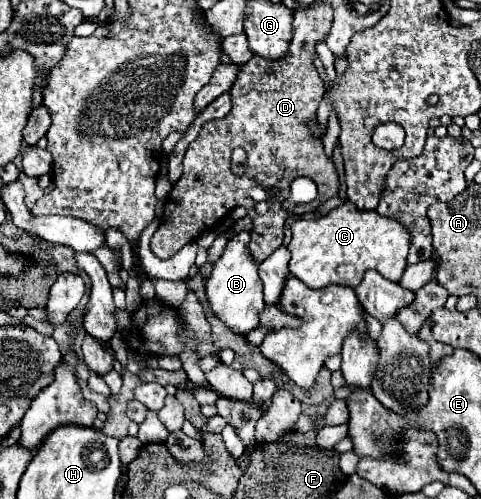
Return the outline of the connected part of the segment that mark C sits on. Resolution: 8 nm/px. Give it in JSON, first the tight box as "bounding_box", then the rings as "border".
{"bounding_box":[288,202,410,288],"border":[[[344,202],[342,206],[334,208],[330,214],[314,220],[296,220],[292,224],[292,240],[288,244],[288,250],[292,254],[290,258],[290,274],[302,280],[308,288],[324,288],[330,284],[344,284],[344,286],[358,286],[366,270],[376,270],[384,278],[398,282],[404,268],[406,268],[406,256],[410,248],[410,234],[408,230],[400,224],[394,222],[392,218],[384,218],[378,212],[360,212],[352,202]]]}

